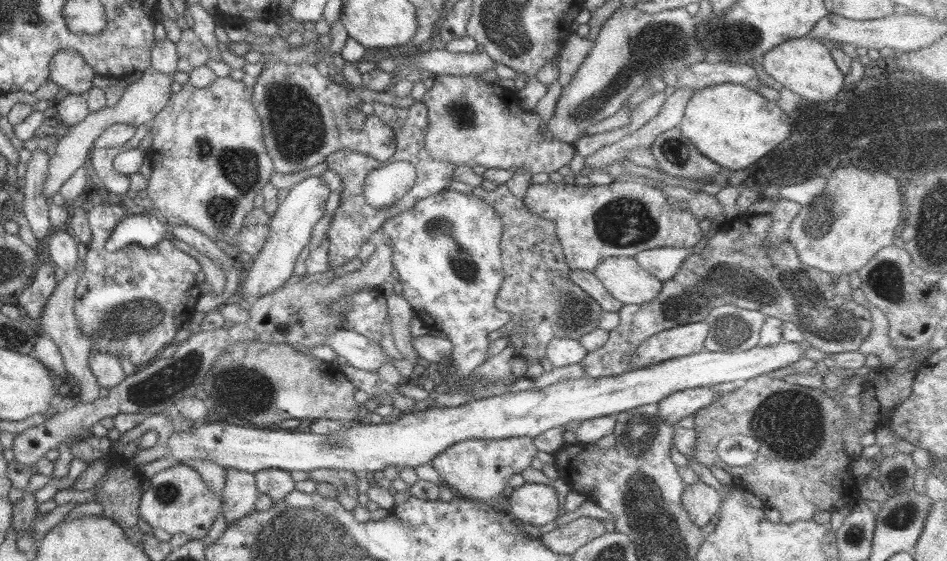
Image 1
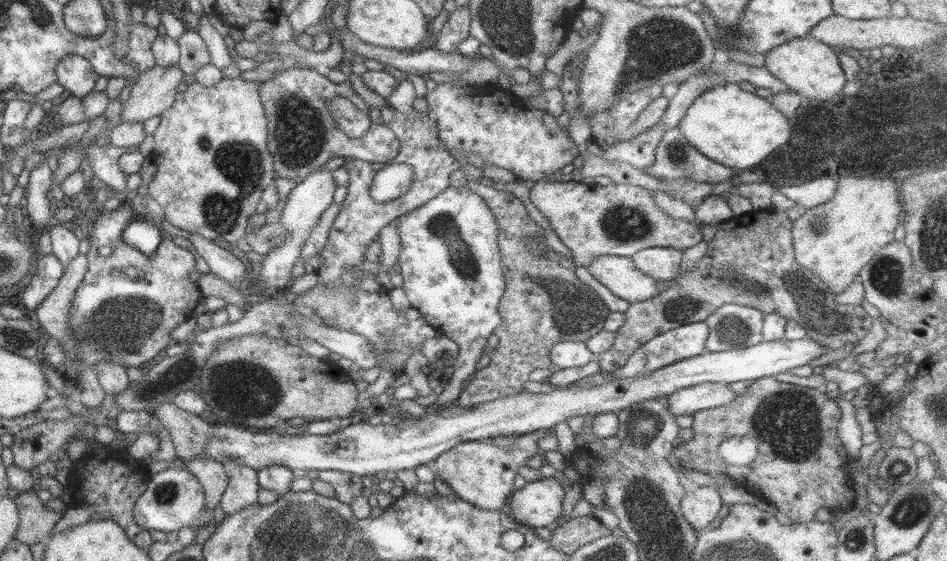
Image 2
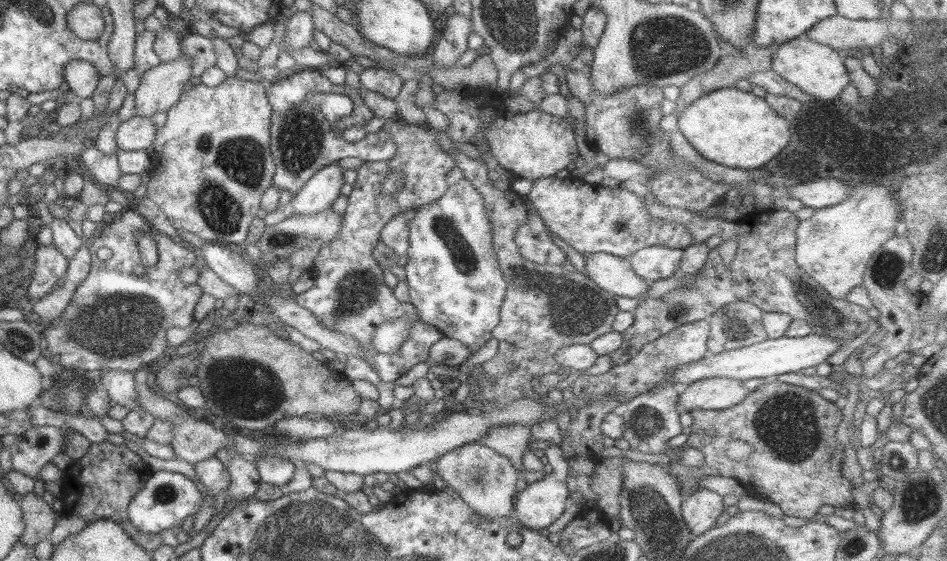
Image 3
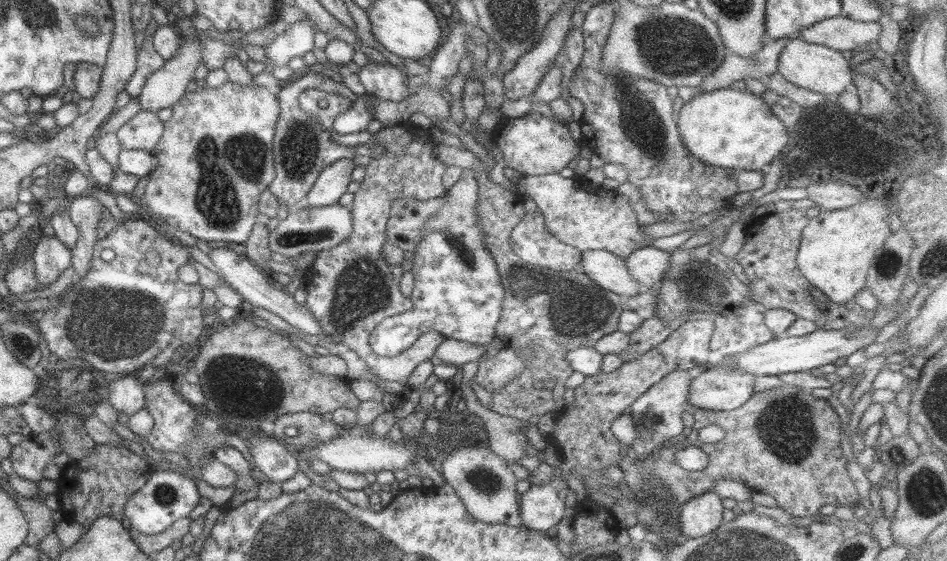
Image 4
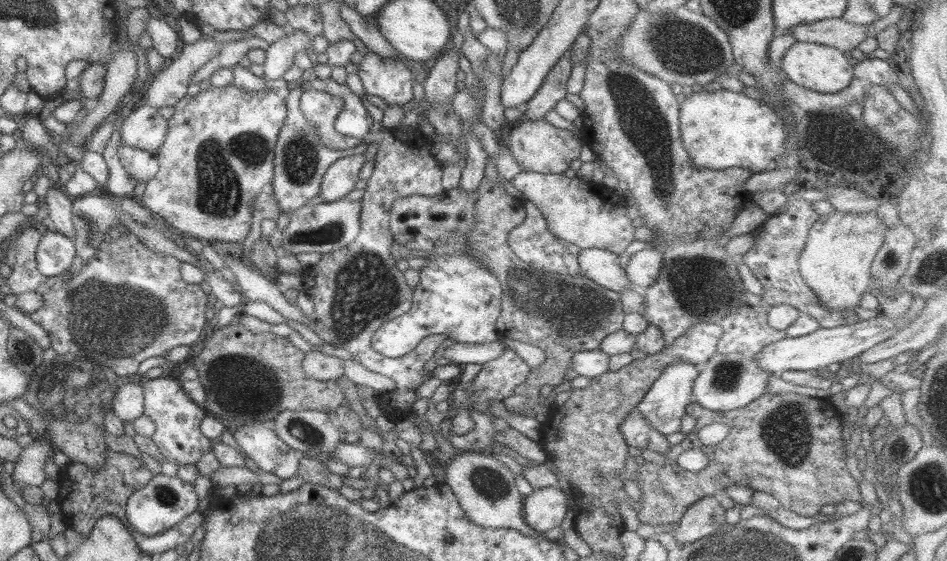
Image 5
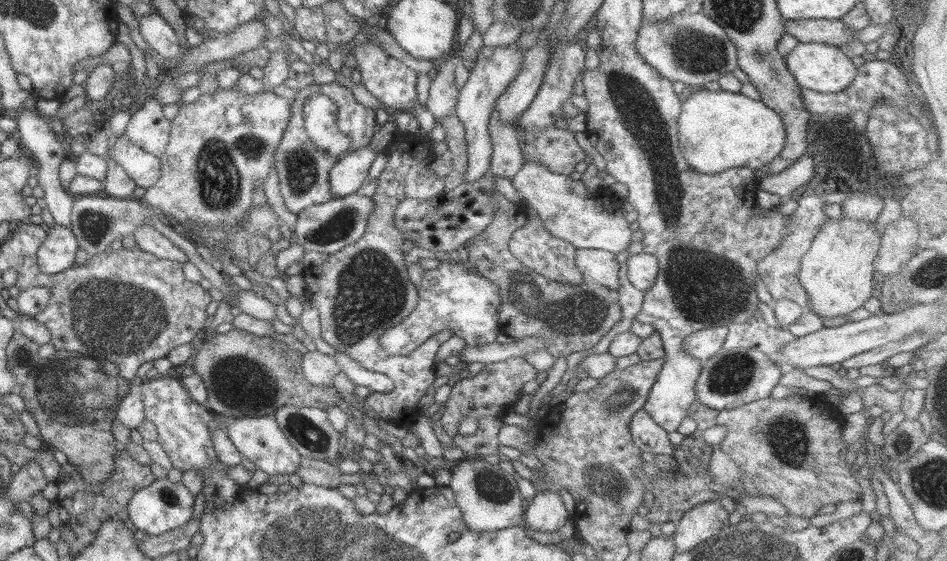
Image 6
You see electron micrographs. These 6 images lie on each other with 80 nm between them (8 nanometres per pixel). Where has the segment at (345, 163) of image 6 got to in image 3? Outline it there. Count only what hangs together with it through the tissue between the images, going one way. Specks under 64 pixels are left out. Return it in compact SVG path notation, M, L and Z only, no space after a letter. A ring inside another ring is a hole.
M336 162L320 168L290 198L292 215L310 215L329 209L343 186L343 169Z

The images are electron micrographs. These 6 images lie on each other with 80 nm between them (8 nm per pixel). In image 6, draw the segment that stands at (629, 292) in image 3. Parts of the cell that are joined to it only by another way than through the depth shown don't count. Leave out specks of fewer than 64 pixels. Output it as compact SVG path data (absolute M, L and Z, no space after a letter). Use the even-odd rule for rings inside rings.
M577 249L574 265L585 281L591 281L615 291L618 289L618 275L621 272L615 257L603 250Z

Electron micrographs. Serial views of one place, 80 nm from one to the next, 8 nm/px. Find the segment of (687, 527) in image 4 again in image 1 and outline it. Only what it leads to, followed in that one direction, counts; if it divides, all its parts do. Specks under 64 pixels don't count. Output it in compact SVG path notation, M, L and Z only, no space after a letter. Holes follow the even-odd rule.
M702 482L684 486L680 502L695 527L706 526L716 516L721 502L719 493Z

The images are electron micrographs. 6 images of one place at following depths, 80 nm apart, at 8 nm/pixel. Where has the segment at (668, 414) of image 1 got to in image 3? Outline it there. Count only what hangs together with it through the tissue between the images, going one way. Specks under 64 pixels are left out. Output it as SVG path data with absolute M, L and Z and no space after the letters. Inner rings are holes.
M711 377L690 382L681 387L677 399L679 410L689 412L699 410L723 410L739 404L747 390L741 385L742 380Z

